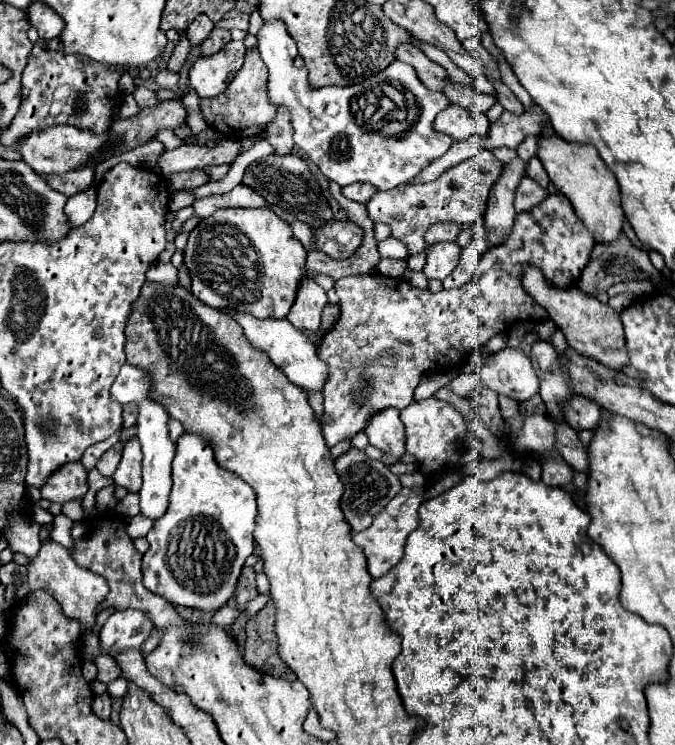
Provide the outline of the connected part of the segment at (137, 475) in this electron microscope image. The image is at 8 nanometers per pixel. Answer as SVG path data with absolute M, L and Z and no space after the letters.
M131 437L123 443L123 457L113 473L117 485L127 487L129 491L139 491L141 487L141 445L137 437Z

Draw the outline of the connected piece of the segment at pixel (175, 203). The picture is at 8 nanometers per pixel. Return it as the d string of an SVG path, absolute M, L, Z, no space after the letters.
M171 191L171 197L169 197L169 209L175 213L183 207L189 207L193 203L193 197L191 193L187 191Z

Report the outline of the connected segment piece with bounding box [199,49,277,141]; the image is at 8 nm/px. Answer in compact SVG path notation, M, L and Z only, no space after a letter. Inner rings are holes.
M247 49L245 63L237 71L233 81L227 85L227 89L215 97L199 99L199 107L201 107L205 123L211 129L219 131L225 139L235 139L235 141L239 141L239 137L243 139L243 137L261 133L271 123L271 119L275 119L277 115L275 107L271 105L267 97L267 81L269 81L269 71L265 63L259 59L259 51Z

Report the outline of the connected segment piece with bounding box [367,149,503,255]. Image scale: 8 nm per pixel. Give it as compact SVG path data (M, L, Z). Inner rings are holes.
M487 149L479 151L471 161L463 161L457 167L447 169L439 179L421 185L399 185L389 191L377 191L367 203L367 213L373 223L385 223L391 229L391 237L405 243L409 255L417 255L425 249L425 231L439 221L453 221L457 225L473 225L483 219L487 209L487 197L495 175L499 175L503 163Z

